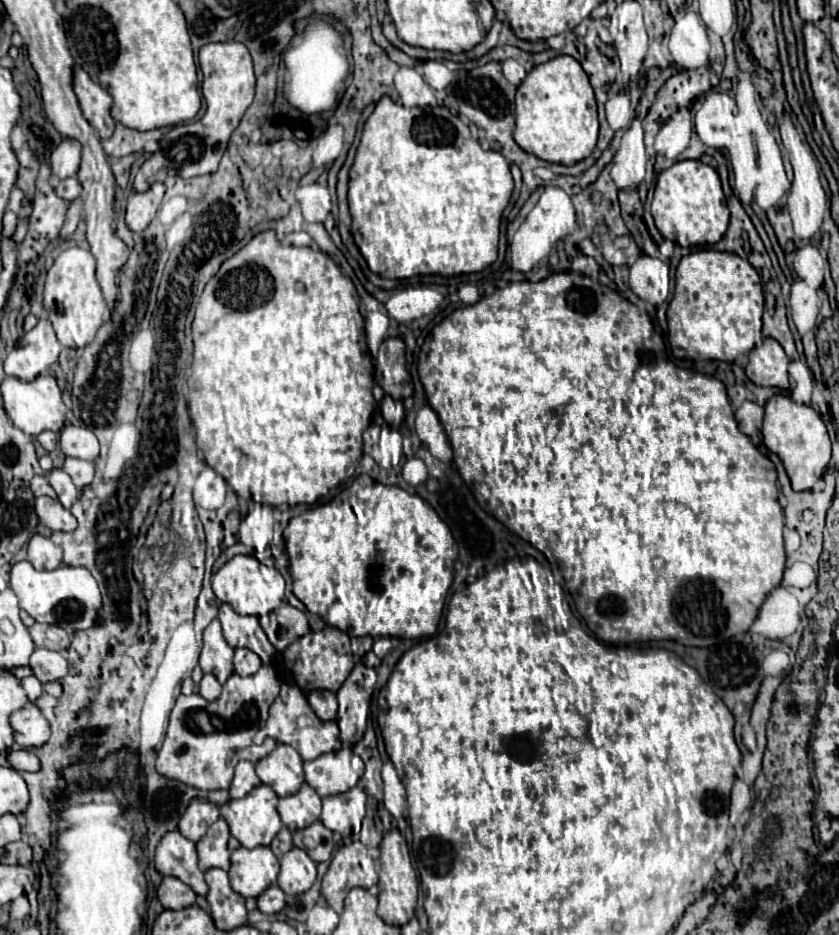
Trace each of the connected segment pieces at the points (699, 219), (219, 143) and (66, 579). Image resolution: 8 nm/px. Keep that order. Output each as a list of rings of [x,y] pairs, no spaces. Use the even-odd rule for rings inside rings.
[[[676,161],[672,167],[662,171],[654,187],[652,217],[664,239],[670,239],[682,247],[718,243],[728,229],[730,211],[726,207],[716,169],[704,165],[702,161]]]
[[[236,41],[208,43],[200,49],[198,63],[200,63],[200,71],[204,75],[202,95],[204,95],[204,101],[206,101],[206,113],[200,121],[172,127],[171,131],[161,141],[162,151],[168,151],[166,141],[174,142],[185,135],[196,135],[196,151],[184,149],[188,153],[182,155],[180,163],[178,161],[168,163],[166,153],[162,155],[164,167],[166,169],[176,169],[176,173],[182,179],[208,175],[208,173],[214,173],[218,169],[218,163],[220,163],[220,159],[226,151],[226,145],[228,145],[228,139],[230,139],[232,131],[238,127],[244,111],[250,107],[250,103],[254,99],[254,85],[256,85],[256,77],[254,77],[254,71],[252,71],[252,57],[242,43],[236,43]]]
[[[18,561],[10,569],[10,587],[18,595],[20,607],[30,613],[38,623],[58,625],[62,629],[78,631],[90,629],[96,623],[98,609],[100,609],[100,589],[96,579],[84,567],[68,567],[60,565],[52,571],[36,571],[30,561]]]

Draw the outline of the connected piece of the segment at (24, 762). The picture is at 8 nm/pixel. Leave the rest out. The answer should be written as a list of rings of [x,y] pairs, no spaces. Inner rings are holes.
[[[28,749],[10,751],[10,753],[6,755],[6,759],[8,759],[10,767],[16,769],[16,771],[38,771],[38,769],[40,769],[38,757],[36,757],[32,751],[28,751]]]

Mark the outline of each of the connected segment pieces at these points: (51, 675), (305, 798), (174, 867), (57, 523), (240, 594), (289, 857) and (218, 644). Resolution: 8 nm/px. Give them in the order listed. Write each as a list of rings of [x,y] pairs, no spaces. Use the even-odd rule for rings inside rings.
[[[34,649],[30,657],[30,669],[40,683],[62,679],[68,673],[68,661],[62,653],[50,649]]]
[[[304,783],[298,793],[282,797],[278,801],[280,819],[290,831],[312,825],[314,821],[320,819],[320,811],[322,811],[322,801],[308,783]]]
[[[170,831],[160,839],[156,847],[154,863],[162,875],[178,877],[186,885],[190,885],[194,893],[198,895],[208,893],[204,873],[198,869],[196,845],[188,841],[184,835],[180,835],[178,831]]]
[[[38,497],[36,499],[36,515],[40,523],[50,527],[52,531],[74,531],[76,519],[74,515],[60,505],[58,499],[50,497]]]
[[[236,555],[232,557],[214,577],[212,577],[212,589],[214,595],[232,605],[232,609],[239,615],[254,615],[258,619],[262,616],[275,614],[274,611],[280,607],[285,599],[286,582],[282,574],[275,567],[267,567],[248,555]],[[260,567],[260,569],[258,569]],[[262,573],[262,575],[260,575]],[[262,577],[262,579],[260,579]]]
[[[290,849],[280,857],[278,885],[286,895],[300,895],[312,887],[316,881],[316,863],[308,857],[304,849]]]
[[[214,619],[204,631],[204,647],[200,653],[200,667],[204,673],[212,673],[220,683],[224,683],[232,673],[232,647],[222,637],[220,621]]]

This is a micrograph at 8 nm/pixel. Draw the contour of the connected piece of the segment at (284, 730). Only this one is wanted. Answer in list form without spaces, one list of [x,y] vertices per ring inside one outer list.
[[[284,681],[280,695],[276,697],[276,701],[270,705],[270,717],[266,727],[256,735],[256,743],[262,743],[262,739],[272,737],[278,743],[286,743],[292,745],[300,757],[304,761],[316,759],[322,753],[330,753],[340,749],[340,737],[338,737],[338,725],[336,721],[320,721],[316,717],[316,713],[310,709],[304,693],[300,693],[300,689],[296,689],[296,685],[292,685],[292,681]]]

